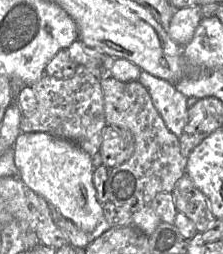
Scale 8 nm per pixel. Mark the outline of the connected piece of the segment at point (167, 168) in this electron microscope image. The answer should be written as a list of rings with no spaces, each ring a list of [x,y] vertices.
[[[105,77],[101,81],[101,87],[107,125],[129,130],[134,137],[135,143],[132,156],[124,163],[109,169],[105,191],[109,201],[124,206],[134,213],[150,205],[157,194],[173,191],[177,181],[185,174],[186,158],[181,154],[179,138],[168,130],[153,105],[149,92],[139,80],[122,82],[113,77]]]

